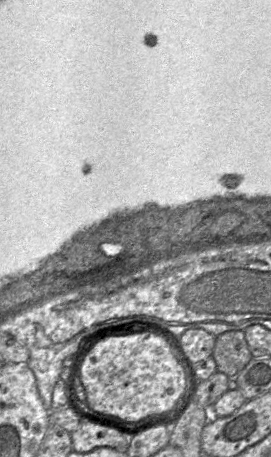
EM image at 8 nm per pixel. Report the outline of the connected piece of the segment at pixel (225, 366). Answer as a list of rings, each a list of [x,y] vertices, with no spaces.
[[[228,331],[219,335],[216,338],[212,358],[218,372],[232,380],[235,379],[253,358],[244,331]]]

